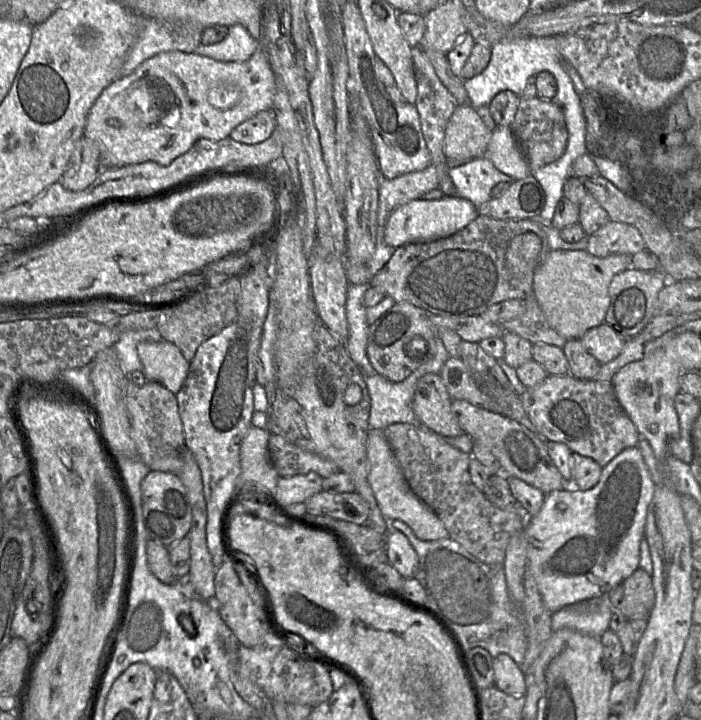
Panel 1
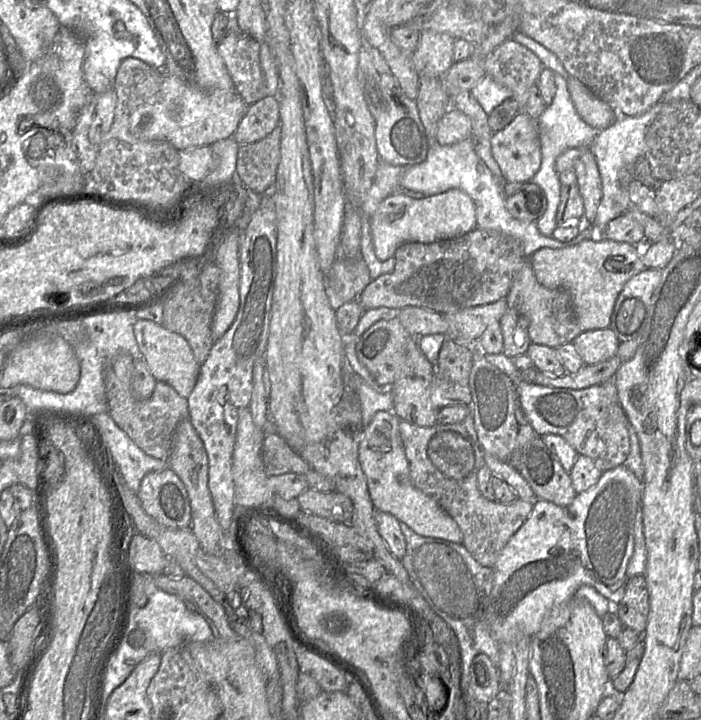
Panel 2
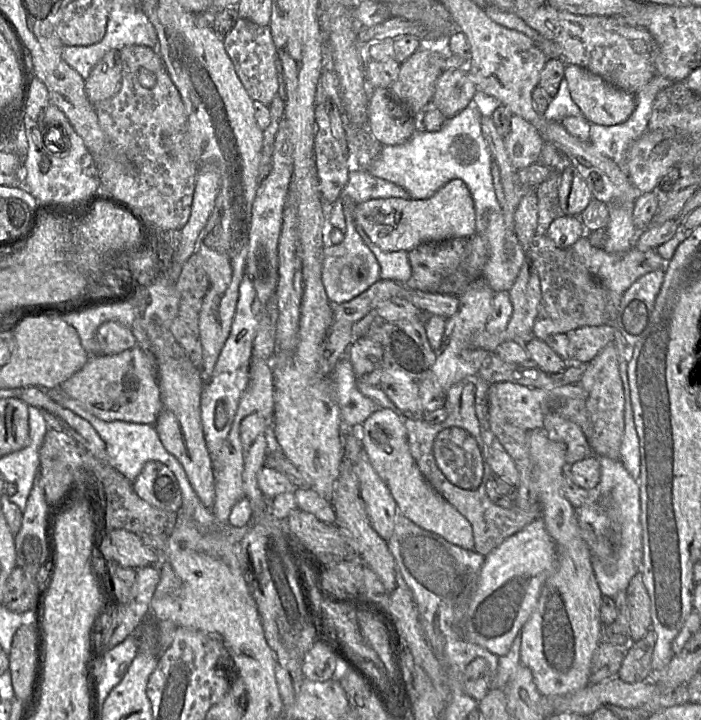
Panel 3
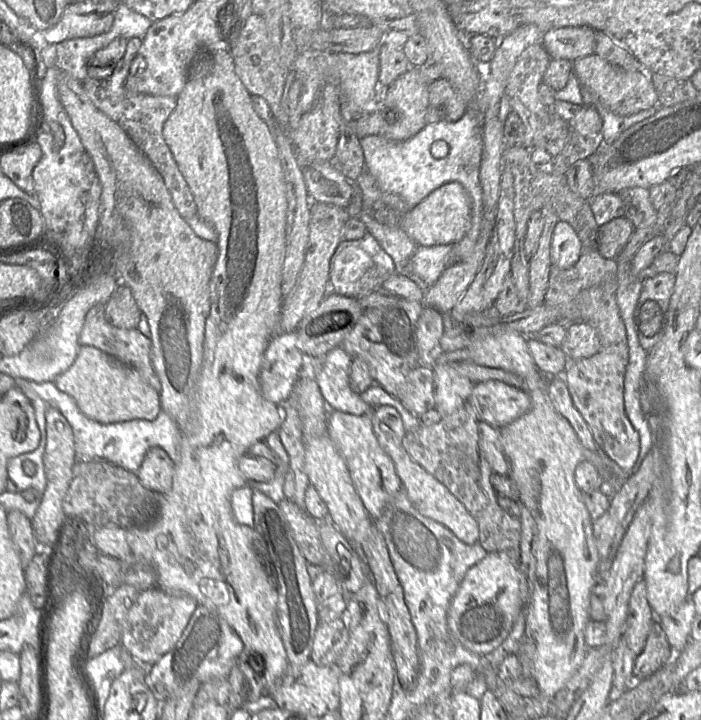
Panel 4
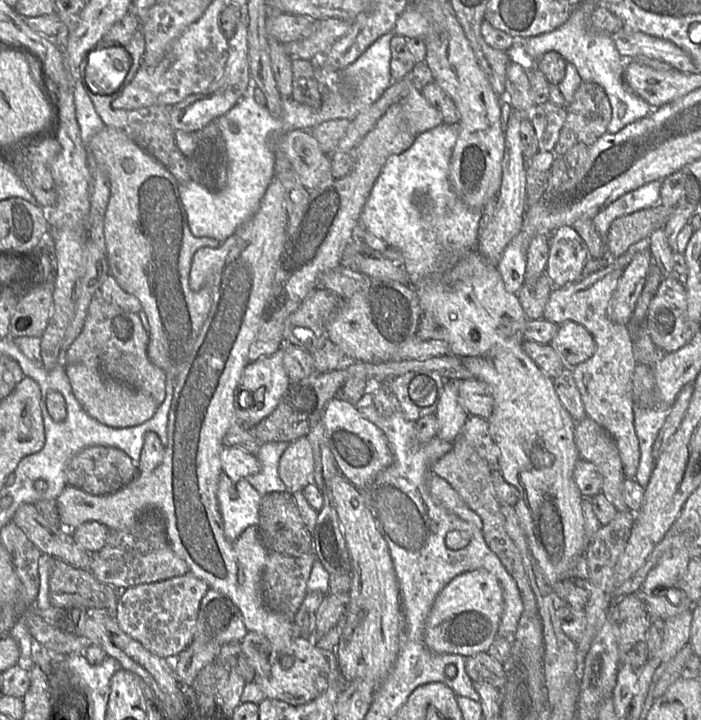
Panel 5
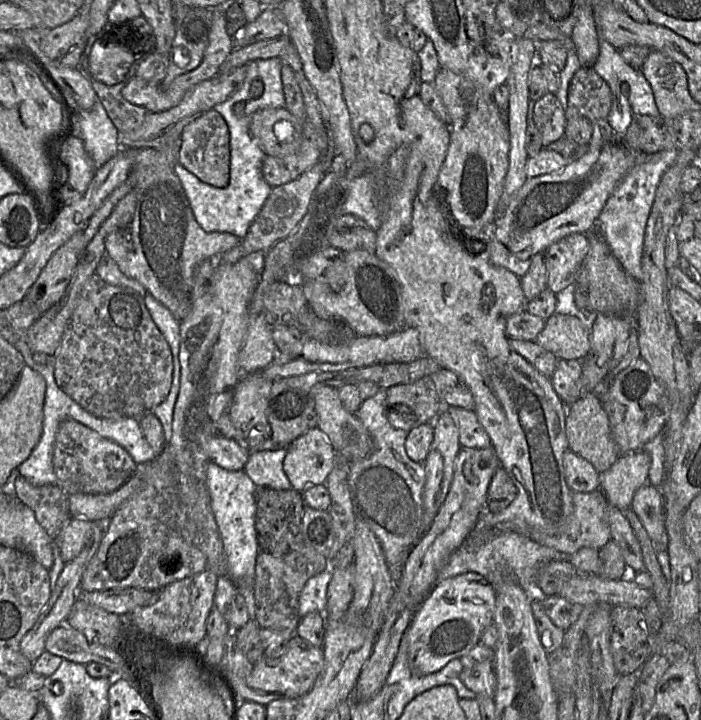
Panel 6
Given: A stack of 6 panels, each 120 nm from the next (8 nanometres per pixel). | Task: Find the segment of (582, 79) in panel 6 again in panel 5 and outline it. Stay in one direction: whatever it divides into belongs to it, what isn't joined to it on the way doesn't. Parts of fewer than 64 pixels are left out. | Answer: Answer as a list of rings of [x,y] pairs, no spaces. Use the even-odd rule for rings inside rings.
[[[582,81],[566,110],[567,116],[553,150],[555,155],[564,156],[577,143],[584,143],[589,147],[608,131],[607,127],[612,117],[612,107],[606,92],[596,83]]]

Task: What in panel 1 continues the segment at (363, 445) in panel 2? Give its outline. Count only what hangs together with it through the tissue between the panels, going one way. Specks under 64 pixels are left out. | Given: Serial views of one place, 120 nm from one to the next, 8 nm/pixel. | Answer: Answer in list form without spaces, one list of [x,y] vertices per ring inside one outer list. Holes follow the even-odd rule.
[[[371,429],[368,432],[366,451],[369,463],[368,483],[382,515],[387,519],[402,520],[421,540],[449,537],[439,517],[411,491],[384,435],[384,429]]]

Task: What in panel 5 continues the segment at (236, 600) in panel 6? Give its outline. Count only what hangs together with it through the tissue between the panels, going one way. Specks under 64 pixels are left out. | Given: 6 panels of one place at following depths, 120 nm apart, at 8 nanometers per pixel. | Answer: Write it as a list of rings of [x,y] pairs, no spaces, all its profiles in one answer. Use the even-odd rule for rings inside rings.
[[[209,588],[200,602],[192,642],[217,643],[222,646],[230,642],[241,642],[246,633],[247,629],[238,607],[226,595]]]

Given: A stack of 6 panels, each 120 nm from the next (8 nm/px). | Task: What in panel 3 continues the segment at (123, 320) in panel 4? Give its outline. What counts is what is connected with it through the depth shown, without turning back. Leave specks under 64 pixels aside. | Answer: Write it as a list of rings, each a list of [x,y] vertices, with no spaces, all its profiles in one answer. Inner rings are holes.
[[[115,321],[103,323],[96,333],[96,340],[102,355],[119,354],[137,345],[132,330]]]

